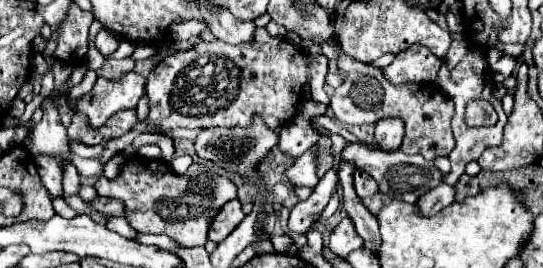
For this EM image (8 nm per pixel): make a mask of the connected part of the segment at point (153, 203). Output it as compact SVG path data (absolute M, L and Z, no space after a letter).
M135 157L123 165L115 181L101 177L95 183L95 191L97 195L109 195L123 201L125 219L135 231L167 235L181 247L197 247L207 243L205 233L209 231L209 221L213 221L217 209L221 209L225 201L237 197L237 189L229 179L217 175L215 169L193 169L195 167L191 165L187 175L179 177L173 175L163 161L147 161L143 157Z

